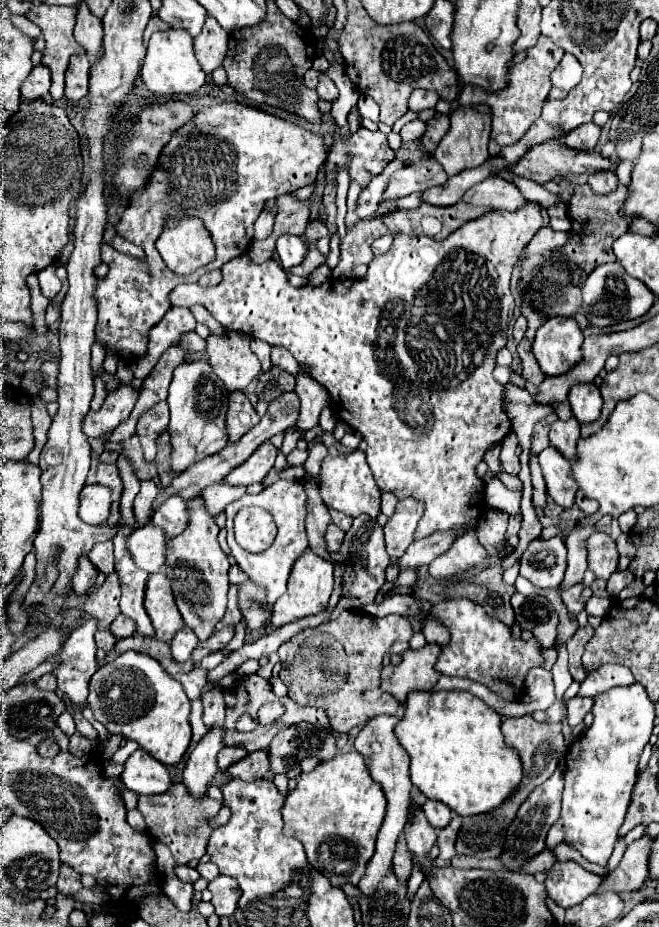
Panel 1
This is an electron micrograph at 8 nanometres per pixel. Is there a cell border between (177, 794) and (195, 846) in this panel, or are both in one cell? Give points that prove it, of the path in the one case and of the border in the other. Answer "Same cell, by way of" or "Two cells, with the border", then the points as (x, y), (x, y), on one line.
Same cell, by way of (181, 821)

